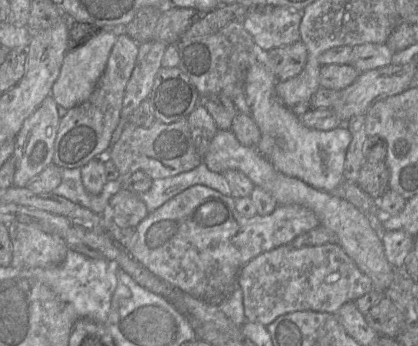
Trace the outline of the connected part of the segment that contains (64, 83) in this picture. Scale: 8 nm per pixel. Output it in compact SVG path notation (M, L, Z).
M100 29L101 30L84 44L70 46L70 49L64 58L60 75L51 91L51 95L58 106L70 110L87 100L93 92L97 81L103 74L112 47L114 46L121 29Z

